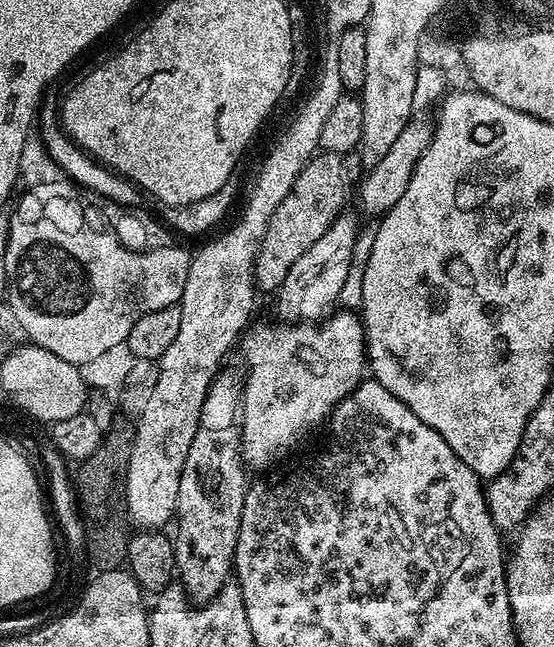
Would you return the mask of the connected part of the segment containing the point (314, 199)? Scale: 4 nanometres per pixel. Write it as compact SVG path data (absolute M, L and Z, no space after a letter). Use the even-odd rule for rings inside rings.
M321 151L309 160L308 165L294 178L294 186L274 210L270 222L266 226L266 234L256 251L256 262L252 266L254 283L261 293L275 293L282 286L286 274L290 274L290 266L330 230L330 226L345 211L342 162L335 152Z

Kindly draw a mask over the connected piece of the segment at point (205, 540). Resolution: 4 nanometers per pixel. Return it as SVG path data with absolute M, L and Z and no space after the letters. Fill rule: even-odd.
M224 416L214 417L212 424L201 423L182 466L174 513L175 575L184 595L197 605L213 600L233 575L244 494L250 484L244 472L239 427L228 424Z

